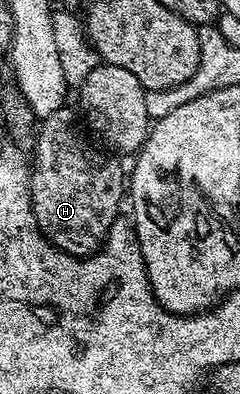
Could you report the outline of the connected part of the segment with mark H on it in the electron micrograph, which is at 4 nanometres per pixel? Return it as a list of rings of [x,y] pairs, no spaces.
[[[71,108],[54,112],[39,123],[34,134],[36,155],[30,158],[30,193],[32,211],[38,228],[52,245],[62,252],[73,254],[75,258],[86,258],[96,253],[104,245],[110,228],[121,217],[120,201],[126,198],[126,170],[120,167],[121,159],[107,149],[91,142],[84,135],[85,127],[76,119]]]

